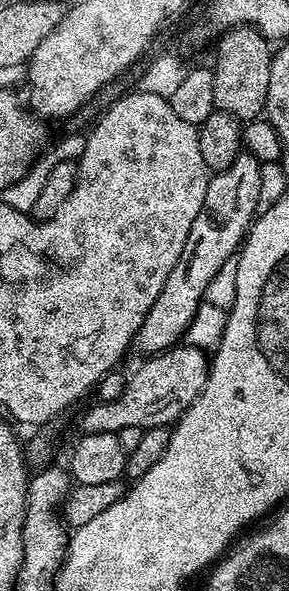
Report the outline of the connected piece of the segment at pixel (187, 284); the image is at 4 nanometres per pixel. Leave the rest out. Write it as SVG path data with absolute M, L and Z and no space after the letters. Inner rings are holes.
M242 151L231 167L210 176L207 195L203 195L203 207L199 207L199 215L195 215L195 223L191 223L187 243L183 243L183 255L179 255L179 263L171 267L171 275L167 275L167 283L163 283L163 291L159 291L155 303L151 303L151 311L147 311L137 332L135 349L141 355L164 353L186 336L196 309L205 301L207 283L215 279L223 263L234 260L245 234L258 216L260 170L261 162L256 161L252 153Z

